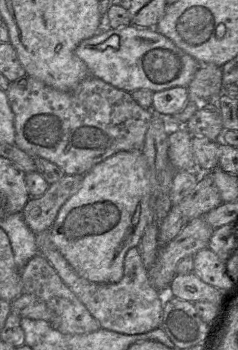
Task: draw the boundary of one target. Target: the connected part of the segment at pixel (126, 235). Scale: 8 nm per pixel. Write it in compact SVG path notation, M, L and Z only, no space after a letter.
M142 150L121 151L94 165L83 176L80 189L60 208L50 227L51 241L77 274L96 283L117 283L124 275L128 250L138 247L152 220L150 171Z

